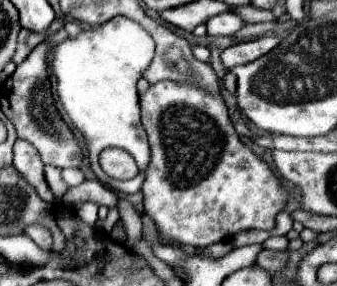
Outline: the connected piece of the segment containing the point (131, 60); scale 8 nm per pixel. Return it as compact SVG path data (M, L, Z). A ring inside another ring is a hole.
M113 17L111 21L107 21L105 25L99 25L97 29L89 29L89 31L83 31L79 37L75 39L65 39L57 45L53 45L53 61L51 61L51 67L57 75L57 81L59 81L59 99L65 107L65 111L69 113L73 125L83 133L85 141L87 141L87 150L90 161L90 166L97 179L115 189L115 191L121 191L121 193L137 193L141 191L141 185L143 185L143 169L149 165L149 159L151 159L151 151L149 151L149 143L147 143L147 133L141 125L141 115L139 115L139 95L137 95L137 81L141 79L143 71L149 67L151 59L153 59L153 37L135 21L127 19L127 17ZM123 135L131 135L131 143L123 137ZM107 147L121 147L125 149L135 161L137 161L137 167L139 167L139 173L131 179L131 193L129 193L129 181L117 181L117 179L111 179L99 165L99 153Z

